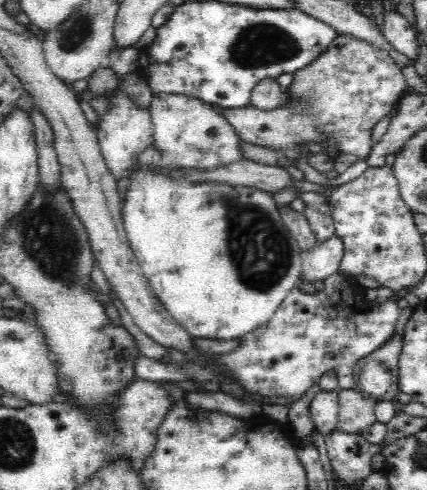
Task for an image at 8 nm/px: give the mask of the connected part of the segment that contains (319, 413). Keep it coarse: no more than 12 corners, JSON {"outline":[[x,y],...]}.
{"outline":[[322,390],[309,414],[324,436],[337,426],[339,394]]}

